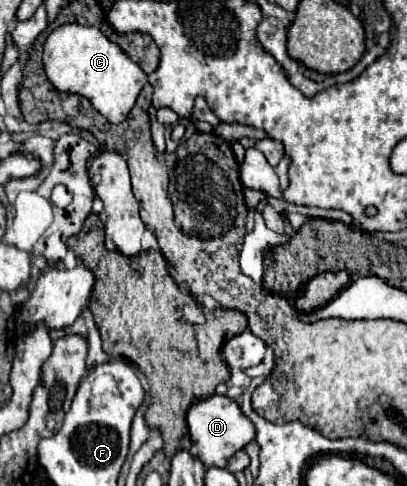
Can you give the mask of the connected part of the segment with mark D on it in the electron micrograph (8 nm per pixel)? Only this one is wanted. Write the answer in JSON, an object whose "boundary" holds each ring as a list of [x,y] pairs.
{"boundary":[[[219,394],[197,400],[187,410],[187,426],[189,426],[189,434],[191,434],[191,450],[189,452],[201,456],[205,468],[211,468],[211,466],[223,468],[237,450],[245,448],[245,444],[249,444],[255,438],[255,428],[245,418],[245,414],[237,406],[237,402],[233,402],[227,396],[219,396]]]}

